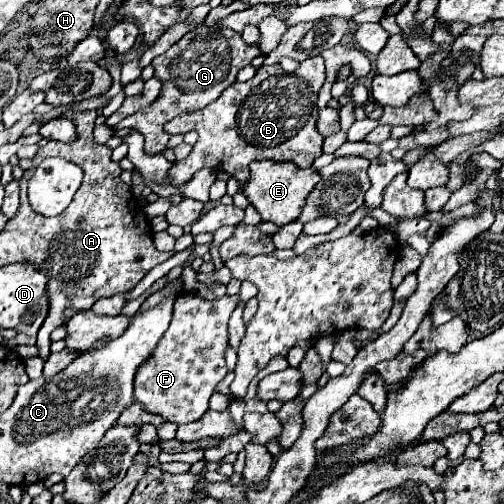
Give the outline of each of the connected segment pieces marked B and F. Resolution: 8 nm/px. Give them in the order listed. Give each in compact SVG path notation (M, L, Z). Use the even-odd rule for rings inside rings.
M320 55L308 57L300 63L294 73L286 73L278 63L262 65L254 79L246 83L230 85L216 101L208 107L184 113L174 121L164 125L164 131L170 135L184 135L188 131L198 133L198 141L192 153L176 161L168 171L168 181L174 187L186 185L192 175L204 167L214 171L226 171L240 185L250 177L248 165L252 161L294 161L300 169L312 165L312 161L322 155L324 137L316 129L318 119L318 91L324 85L324 61Z
M182 293L174 303L174 317L168 331L160 339L154 355L136 373L136 401L140 401L150 413L176 425L198 421L208 411L208 401L216 385L228 373L224 361L224 351L228 347L228 319L238 301L238 295L206 301Z

